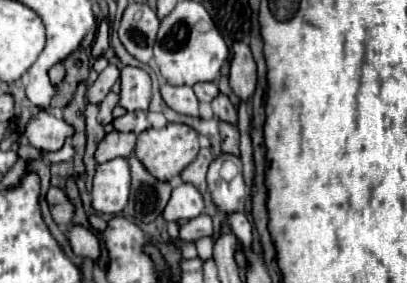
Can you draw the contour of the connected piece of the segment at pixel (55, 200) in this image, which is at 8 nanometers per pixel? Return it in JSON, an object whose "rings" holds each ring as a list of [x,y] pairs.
{"rings":[[[51,187],[49,193],[47,193],[47,201],[49,201],[49,207],[51,207],[55,223],[61,229],[67,229],[69,223],[73,221],[73,211],[75,211],[75,207],[69,201],[67,193],[63,189],[59,189],[59,187]]]}

